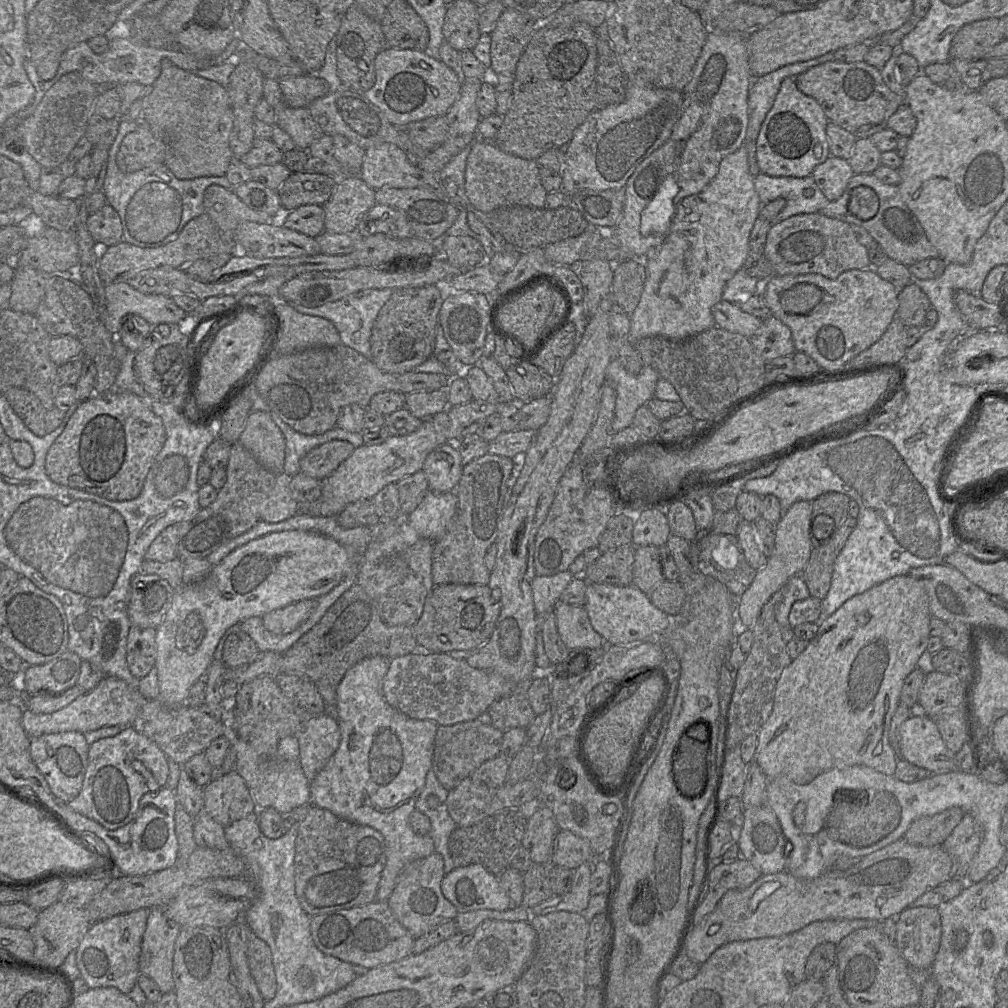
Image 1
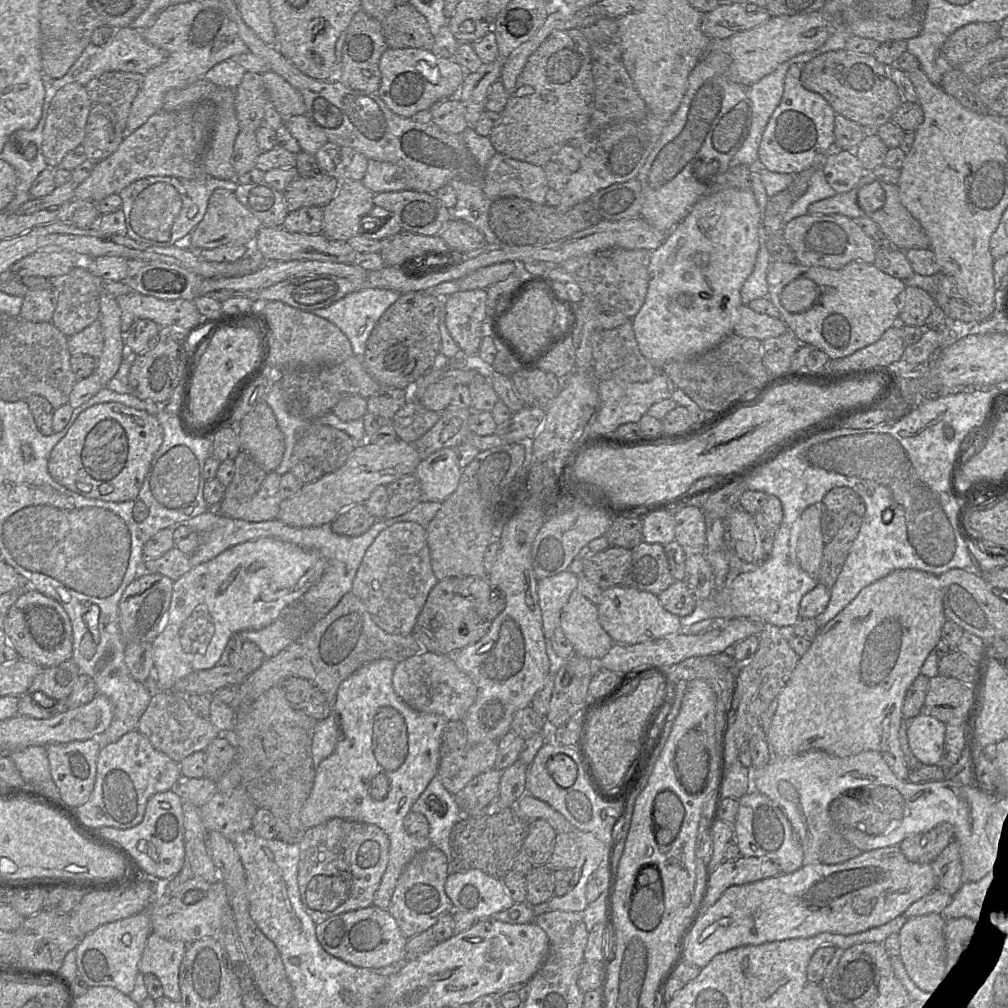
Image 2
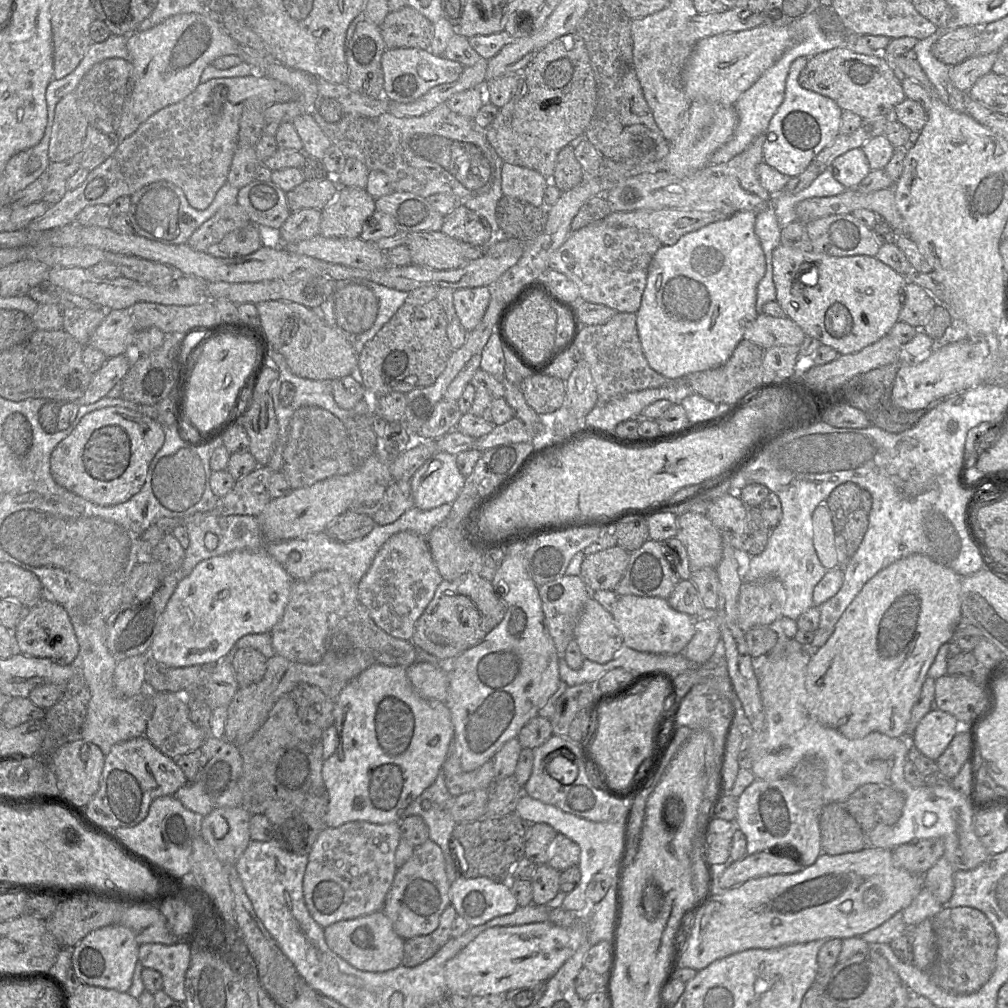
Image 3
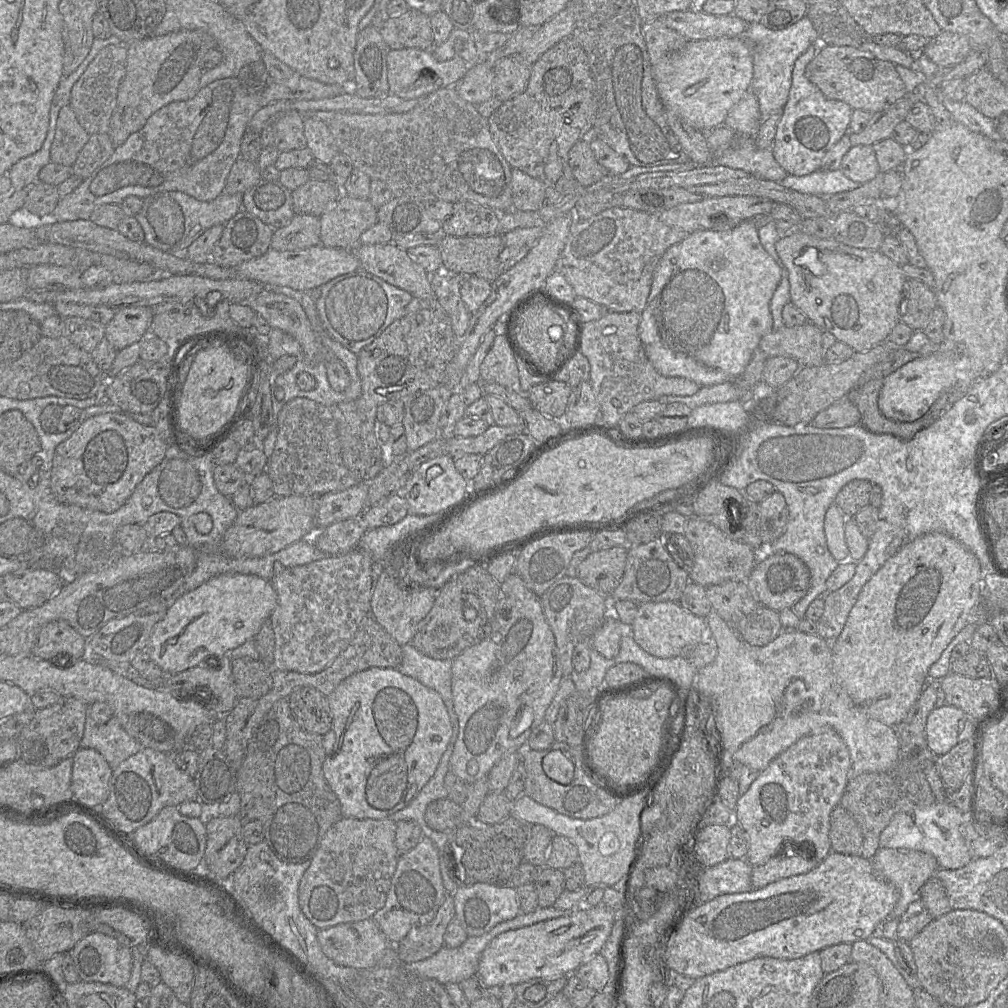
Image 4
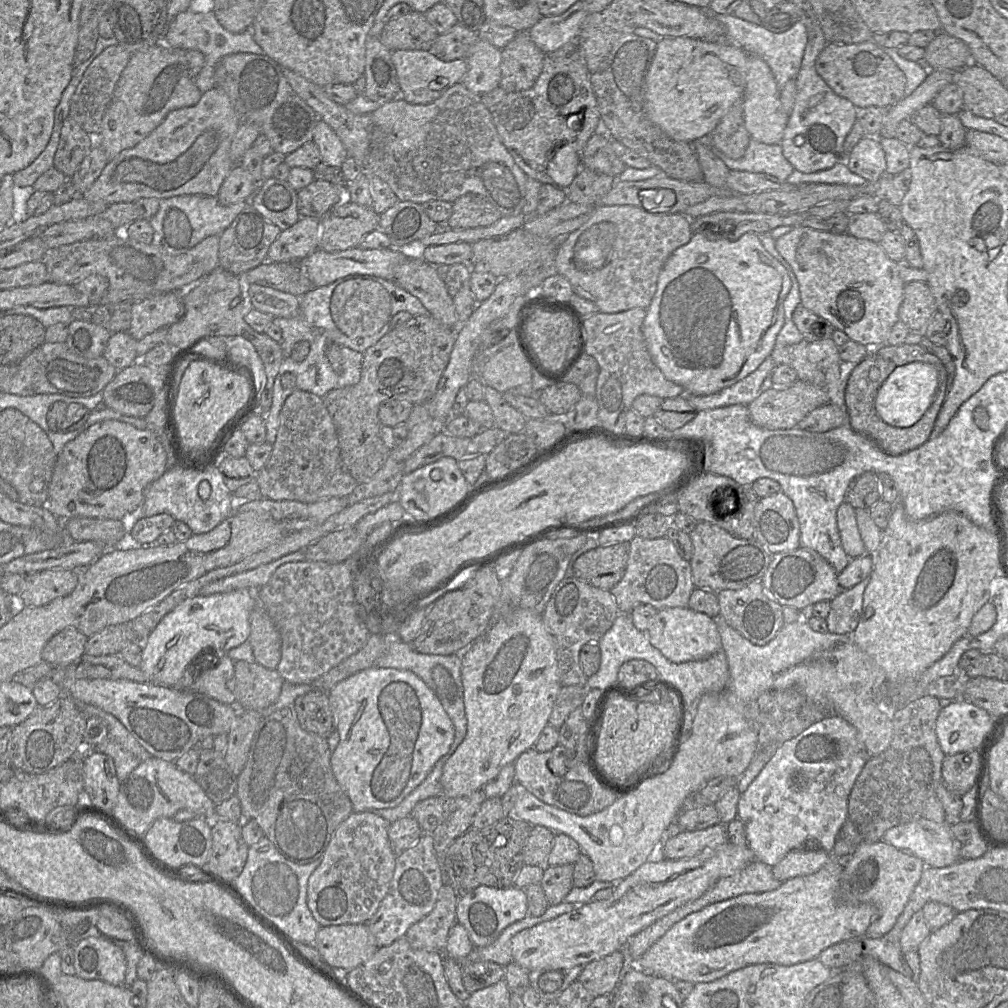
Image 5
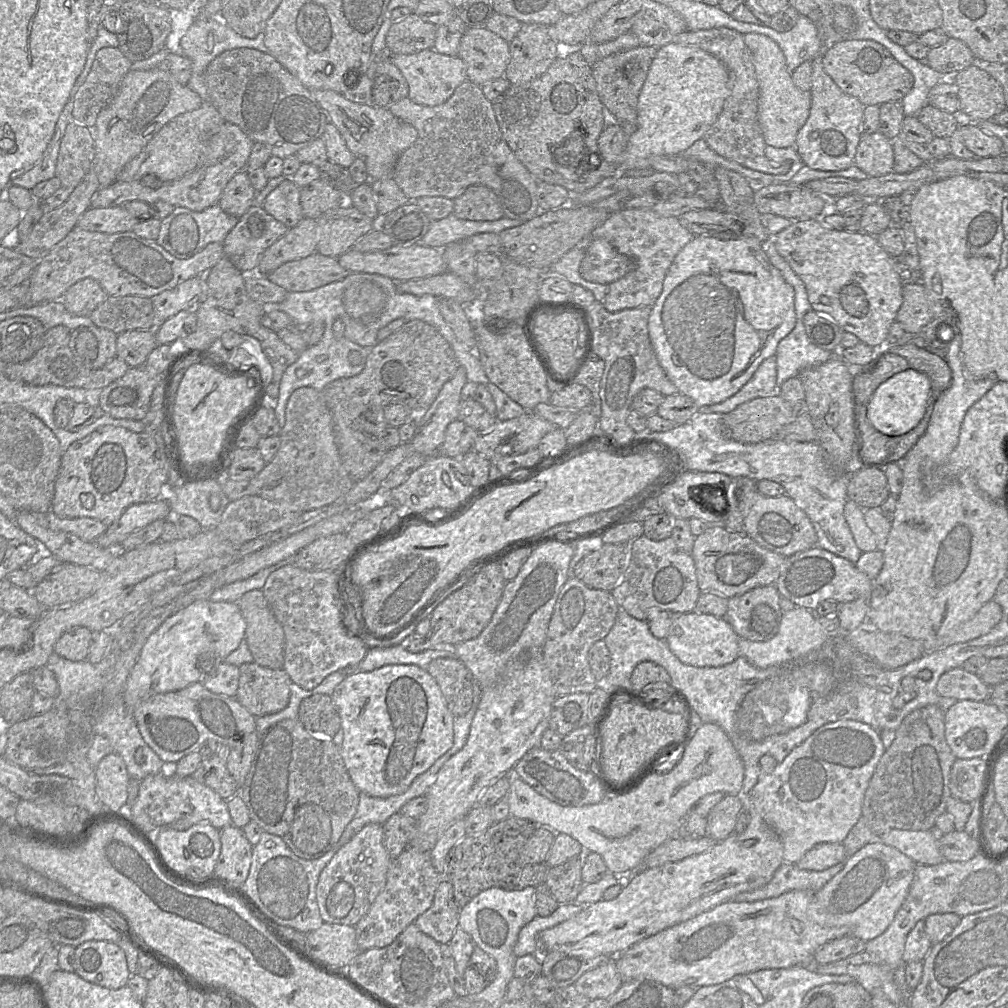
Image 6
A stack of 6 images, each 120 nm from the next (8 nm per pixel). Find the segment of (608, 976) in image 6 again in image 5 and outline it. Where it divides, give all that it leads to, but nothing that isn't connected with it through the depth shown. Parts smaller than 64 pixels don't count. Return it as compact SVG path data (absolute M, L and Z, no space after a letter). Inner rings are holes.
M615 951L583 966L577 981L593 996L611 995L620 981L623 954Z

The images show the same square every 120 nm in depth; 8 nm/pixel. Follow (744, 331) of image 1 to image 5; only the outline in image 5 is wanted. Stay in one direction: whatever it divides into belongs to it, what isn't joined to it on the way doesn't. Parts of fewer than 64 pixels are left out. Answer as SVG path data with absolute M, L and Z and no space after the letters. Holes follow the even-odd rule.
M831 338L820 341L802 340L796 344L774 348L769 357L775 365L786 364L793 368L798 380L823 389L828 395L828 403L845 406L848 367L840 359L838 347Z

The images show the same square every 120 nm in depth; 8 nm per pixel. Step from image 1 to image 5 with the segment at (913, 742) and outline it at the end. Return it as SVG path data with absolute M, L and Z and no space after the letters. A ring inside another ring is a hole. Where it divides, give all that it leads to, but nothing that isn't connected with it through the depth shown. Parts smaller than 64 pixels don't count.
M962 698L942 707L936 720L935 732L943 753L946 756L971 750L979 752L985 739L994 731L999 718L992 717L984 709Z

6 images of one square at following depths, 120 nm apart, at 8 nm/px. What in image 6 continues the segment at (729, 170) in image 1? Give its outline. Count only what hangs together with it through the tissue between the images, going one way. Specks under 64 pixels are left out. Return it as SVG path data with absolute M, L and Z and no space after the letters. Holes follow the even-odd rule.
M709 235L694 236L677 254L663 281L663 289L651 308L648 319L649 339L656 358L668 379L677 387L678 393L690 397L698 408L720 403L734 395L752 377L766 358L776 354L778 343L795 327L794 289L782 277L768 259L763 243L754 237L739 236L720 239Z

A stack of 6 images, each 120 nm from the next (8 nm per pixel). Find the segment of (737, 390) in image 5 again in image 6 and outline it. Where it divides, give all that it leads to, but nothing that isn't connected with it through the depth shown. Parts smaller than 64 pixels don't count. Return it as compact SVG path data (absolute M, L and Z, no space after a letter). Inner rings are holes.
M775 355L766 358L739 391L720 403L700 408L700 411L726 414L752 399L780 395L776 384L776 367Z

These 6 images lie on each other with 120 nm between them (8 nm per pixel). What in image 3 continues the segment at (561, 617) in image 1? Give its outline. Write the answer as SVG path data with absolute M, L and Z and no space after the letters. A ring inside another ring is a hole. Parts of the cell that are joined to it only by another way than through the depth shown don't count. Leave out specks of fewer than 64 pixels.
M592 597L585 603L573 639L584 658L598 664L611 661L623 645L612 614Z

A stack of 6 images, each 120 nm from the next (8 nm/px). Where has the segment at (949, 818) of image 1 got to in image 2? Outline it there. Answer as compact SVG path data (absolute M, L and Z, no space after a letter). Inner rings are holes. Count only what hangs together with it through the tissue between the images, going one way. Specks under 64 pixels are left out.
M942 822L929 831L909 835L899 847L911 862L932 863L953 839L954 827Z

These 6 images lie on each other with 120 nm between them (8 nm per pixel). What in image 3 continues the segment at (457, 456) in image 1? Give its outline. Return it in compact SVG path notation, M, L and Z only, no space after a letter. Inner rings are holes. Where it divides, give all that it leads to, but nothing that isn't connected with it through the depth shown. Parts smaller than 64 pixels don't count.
M436 452L412 476L410 486L414 506L430 510L453 503L465 484L456 463L456 456Z

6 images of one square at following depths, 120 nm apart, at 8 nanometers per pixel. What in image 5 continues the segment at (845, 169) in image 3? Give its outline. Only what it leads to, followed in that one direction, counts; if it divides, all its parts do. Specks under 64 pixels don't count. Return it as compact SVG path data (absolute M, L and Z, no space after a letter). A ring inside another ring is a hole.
M863 137L846 157L850 171L876 183L886 171L885 153L878 137Z

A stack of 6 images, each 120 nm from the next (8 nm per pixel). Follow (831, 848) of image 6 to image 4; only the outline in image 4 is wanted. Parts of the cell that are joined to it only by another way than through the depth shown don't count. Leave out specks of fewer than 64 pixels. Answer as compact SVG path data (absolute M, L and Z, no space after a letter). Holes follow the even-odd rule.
M812 849L811 855L808 851L797 851L791 854L784 852L775 855L765 864L753 867L752 887L754 889L762 888L775 881L812 871L819 862L814 858Z

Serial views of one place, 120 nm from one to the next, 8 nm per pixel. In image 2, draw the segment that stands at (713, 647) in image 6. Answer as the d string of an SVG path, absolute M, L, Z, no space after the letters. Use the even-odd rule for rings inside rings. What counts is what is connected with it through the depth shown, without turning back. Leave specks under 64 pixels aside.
M617 585L604 589L597 608L600 624L617 644L649 642L673 636L682 630L680 617L665 610L658 596L632 587Z

